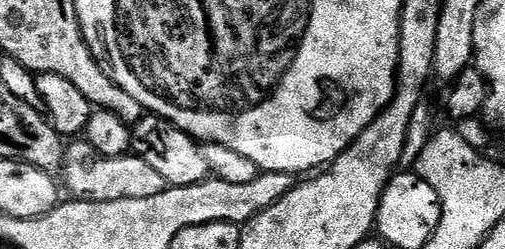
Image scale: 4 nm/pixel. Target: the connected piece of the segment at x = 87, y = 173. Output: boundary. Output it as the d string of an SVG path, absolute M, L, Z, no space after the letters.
M76 139L64 150L64 168L62 170L62 185L69 189L73 198L81 201L97 201L106 203L107 201L117 201L118 199L150 199L150 195L162 195L162 191L169 188L166 179L146 163L146 159L135 155L125 155L122 157L107 157L98 151L86 139Z

